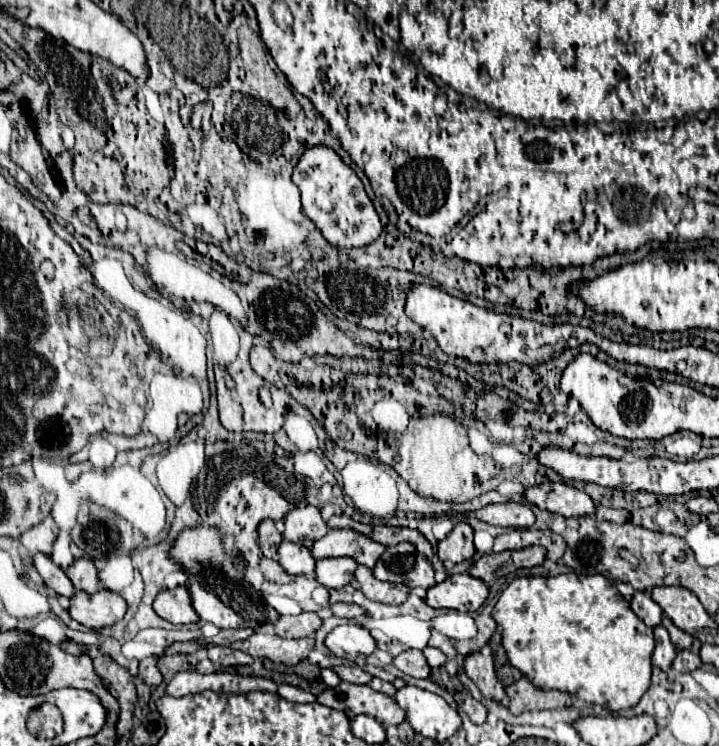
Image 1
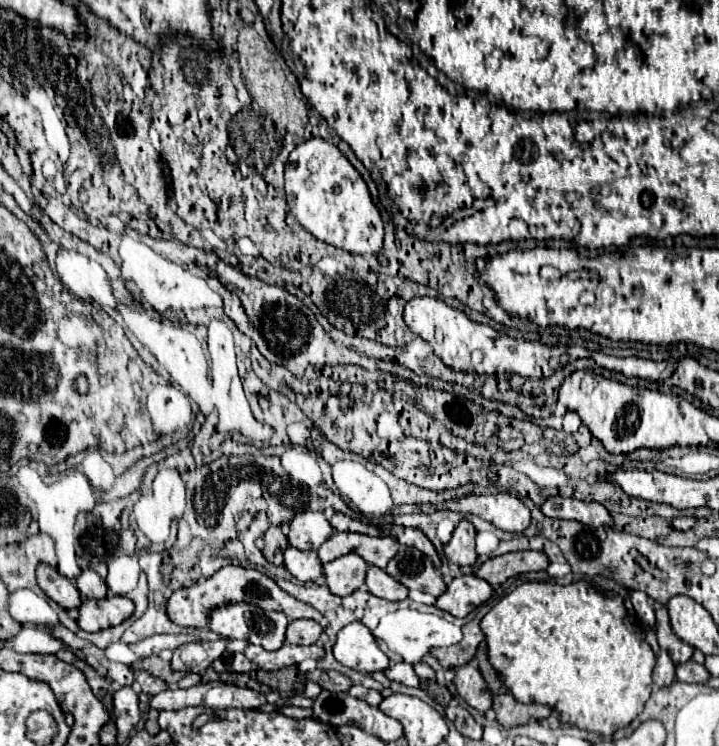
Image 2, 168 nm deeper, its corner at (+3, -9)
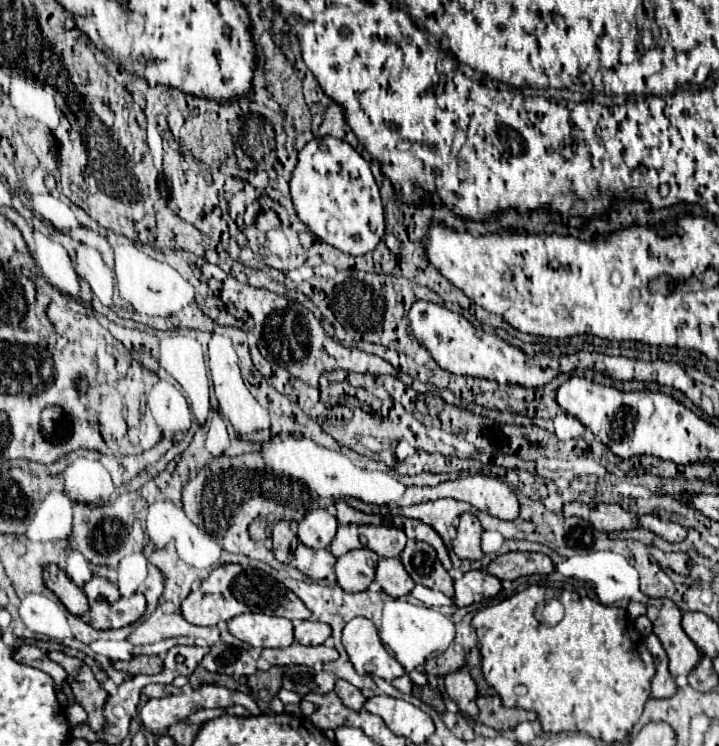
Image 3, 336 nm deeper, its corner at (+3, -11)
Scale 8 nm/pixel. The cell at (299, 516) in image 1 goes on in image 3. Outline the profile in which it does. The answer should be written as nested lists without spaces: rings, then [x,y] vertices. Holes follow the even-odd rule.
[[[315,509],[299,521],[297,537],[311,549],[325,549],[337,533],[337,519],[325,509]]]

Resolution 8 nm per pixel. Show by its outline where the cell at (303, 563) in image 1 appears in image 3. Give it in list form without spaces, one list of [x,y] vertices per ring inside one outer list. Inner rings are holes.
[[[297,545],[295,549],[295,561],[293,565],[305,573],[307,577],[311,577],[313,581],[325,579],[329,573],[333,573],[333,563],[337,561],[333,555],[329,555],[329,549],[321,549],[321,551],[313,551],[305,545]]]

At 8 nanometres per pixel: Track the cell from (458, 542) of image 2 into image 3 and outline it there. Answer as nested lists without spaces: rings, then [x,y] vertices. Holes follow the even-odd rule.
[[[463,513],[461,523],[457,527],[457,537],[453,541],[453,551],[459,559],[479,561],[483,557],[481,551],[481,533],[483,527],[473,513]]]

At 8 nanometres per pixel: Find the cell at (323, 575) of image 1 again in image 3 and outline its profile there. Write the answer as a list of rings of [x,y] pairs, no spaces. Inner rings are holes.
[[[369,549],[349,551],[341,557],[337,557],[335,575],[337,575],[339,587],[347,593],[365,591],[371,585],[373,577],[375,577],[377,559],[379,557]]]

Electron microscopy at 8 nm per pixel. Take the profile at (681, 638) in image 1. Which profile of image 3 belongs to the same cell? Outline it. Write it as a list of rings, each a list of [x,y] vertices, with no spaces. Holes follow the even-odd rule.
[[[649,599],[647,617],[653,623],[653,633],[669,655],[669,671],[673,677],[687,675],[699,663],[695,643],[681,629],[681,611],[669,599]]]

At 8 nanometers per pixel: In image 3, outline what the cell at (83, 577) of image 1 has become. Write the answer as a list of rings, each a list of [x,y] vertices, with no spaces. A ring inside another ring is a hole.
[[[93,577],[91,581],[87,581],[83,585],[83,591],[89,599],[101,599],[101,601],[109,601],[109,603],[113,603],[121,597],[117,591],[117,585],[103,577]]]

